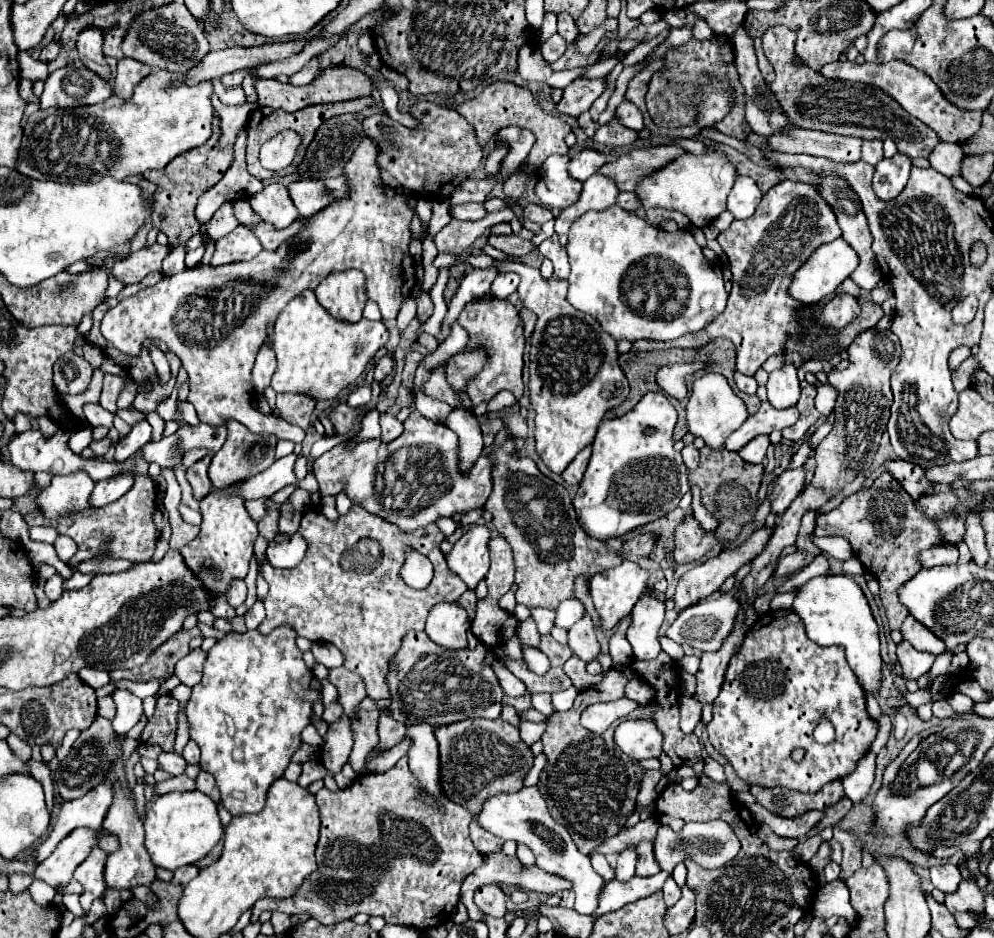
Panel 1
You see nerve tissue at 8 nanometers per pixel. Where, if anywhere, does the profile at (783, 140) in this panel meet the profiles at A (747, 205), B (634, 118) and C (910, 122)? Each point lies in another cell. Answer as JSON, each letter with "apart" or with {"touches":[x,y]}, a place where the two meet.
{"A":"apart","B":"apart","C":{"touches":[827,133]}}

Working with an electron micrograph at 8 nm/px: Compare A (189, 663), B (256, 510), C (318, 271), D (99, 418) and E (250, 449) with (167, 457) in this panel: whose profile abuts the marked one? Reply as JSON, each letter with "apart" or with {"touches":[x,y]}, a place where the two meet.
{"A":"apart","B":"apart","C":{"touches":[212,425]},"D":"apart","E":{"touches":[225,438]}}

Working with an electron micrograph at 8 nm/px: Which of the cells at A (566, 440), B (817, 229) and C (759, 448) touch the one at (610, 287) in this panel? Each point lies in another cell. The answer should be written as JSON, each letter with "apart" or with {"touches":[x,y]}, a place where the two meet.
{"A":{"touches":[587,314]},"B":{"touches":[686,333]},"C":"apart"}

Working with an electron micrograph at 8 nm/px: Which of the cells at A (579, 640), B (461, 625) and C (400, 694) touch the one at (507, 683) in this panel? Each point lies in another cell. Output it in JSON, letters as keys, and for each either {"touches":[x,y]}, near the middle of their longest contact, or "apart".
{"A":"apart","B":"apart","C":{"touches":[498,680]}}

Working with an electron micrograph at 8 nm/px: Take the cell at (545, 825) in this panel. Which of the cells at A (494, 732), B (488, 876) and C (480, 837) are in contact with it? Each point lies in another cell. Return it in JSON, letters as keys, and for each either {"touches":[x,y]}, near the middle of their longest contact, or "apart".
{"A":{"touches":[493,796]},"B":{"touches":[555,874]},"C":{"touches":[488,830]}}

